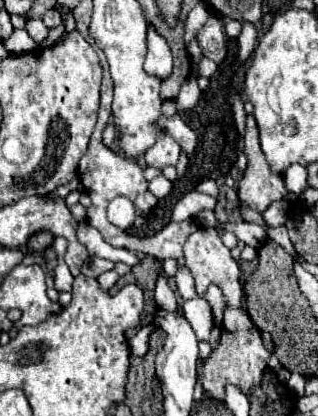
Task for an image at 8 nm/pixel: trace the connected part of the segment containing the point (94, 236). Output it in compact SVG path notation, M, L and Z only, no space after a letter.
M80 222L78 224L78 242L86 246L88 254L90 256L98 256L98 258L106 258L106 260L112 260L112 262L124 262L128 266L134 266L138 264L138 254L130 252L130 250L124 250L124 248L112 248L108 242L102 240L100 232L96 228L92 228L90 224L86 222Z

